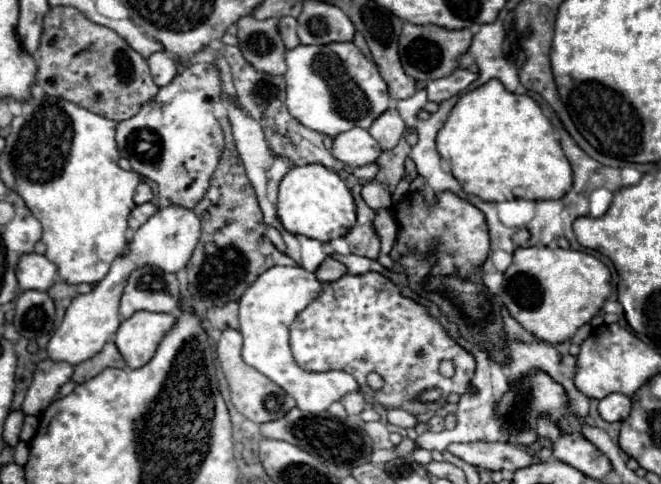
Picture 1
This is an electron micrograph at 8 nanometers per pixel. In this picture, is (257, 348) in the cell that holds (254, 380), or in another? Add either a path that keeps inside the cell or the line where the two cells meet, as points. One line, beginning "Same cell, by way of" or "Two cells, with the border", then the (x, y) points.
Two cells, with the border (239, 329), (244, 340), (242, 359), (249, 366), (259, 370), (269, 380), (283, 388), (289, 396), (295, 399), (296, 407)

